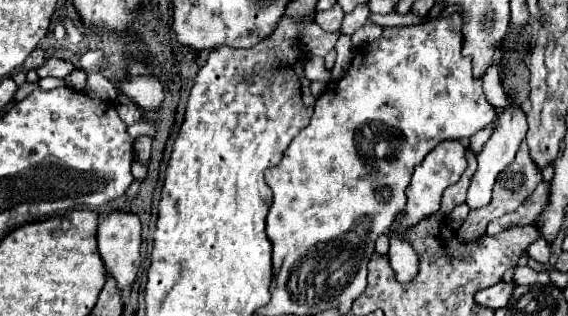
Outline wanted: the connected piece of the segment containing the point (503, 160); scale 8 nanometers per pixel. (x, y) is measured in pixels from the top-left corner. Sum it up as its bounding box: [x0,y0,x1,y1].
[465,99,527,209]

